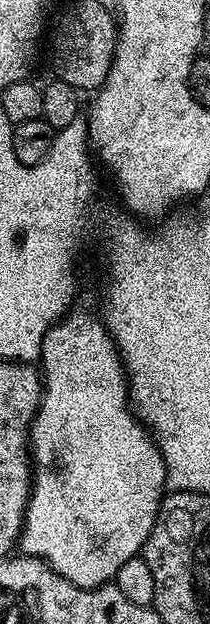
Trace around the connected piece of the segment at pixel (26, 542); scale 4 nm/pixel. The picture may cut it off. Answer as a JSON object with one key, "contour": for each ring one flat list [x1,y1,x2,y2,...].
{"contour":[[75,312,65,314,55,326,48,329,38,362,42,367,42,397,30,431,30,461,34,467,34,477,32,493,28,496,28,510,24,514,24,529,20,532,18,546,19,549,24,549,21,551,27,557,43,558,55,574,70,580,78,588,94,590,97,586,111,583,115,579,118,568,122,568,126,560,137,557,143,551,156,518,160,515,160,504,166,497,168,484,166,464,162,460,156,443,152,441,151,433,130,409,128,376,124,372,124,362,120,358,120,353,116,351,116,345,112,343,112,337,108,335,103,321,97,315,95,318,92,314,75,314]]}

